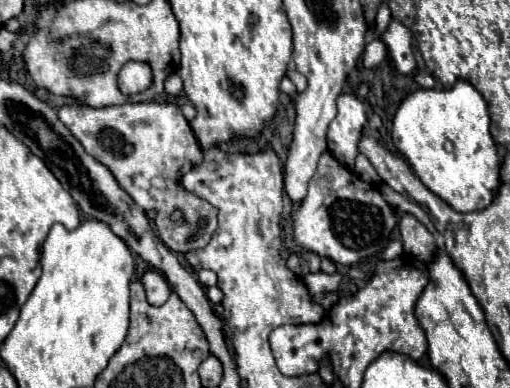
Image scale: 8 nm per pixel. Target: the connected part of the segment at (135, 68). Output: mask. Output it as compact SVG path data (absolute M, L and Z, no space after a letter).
M127 62L119 72L119 88L123 94L137 94L149 88L153 82L153 70L145 62Z

